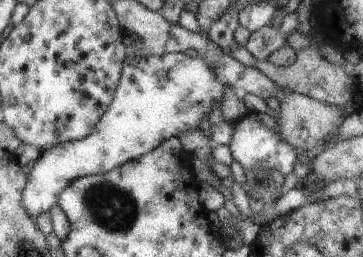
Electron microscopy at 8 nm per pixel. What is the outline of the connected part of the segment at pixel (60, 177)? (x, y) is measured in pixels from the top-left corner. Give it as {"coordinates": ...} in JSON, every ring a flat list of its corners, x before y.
{"coordinates":[[183,51,141,58,128,52,113,100,91,132,81,140,61,142,40,150,21,192,21,206,27,214,34,219,49,212,57,202,59,192,74,178,109,172,128,160,151,152,163,140,179,138,183,132,198,128,201,120,208,118,212,106,223,100,226,85,209,69,201,57,192,58]]}

